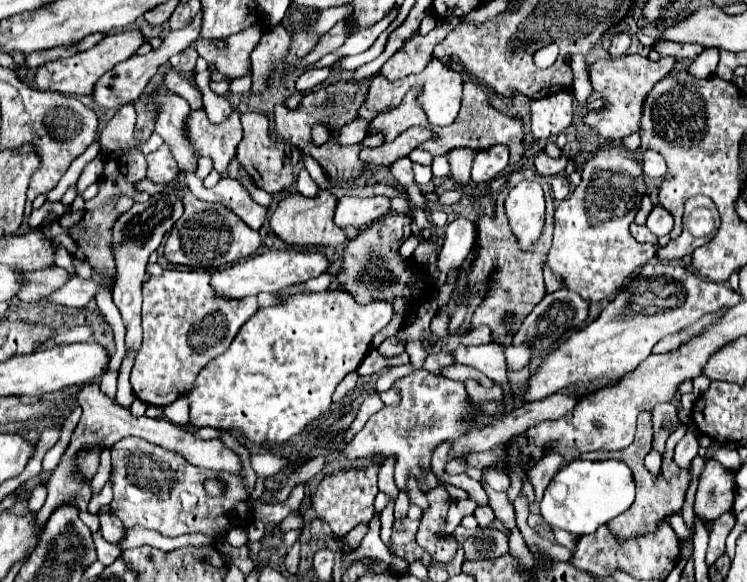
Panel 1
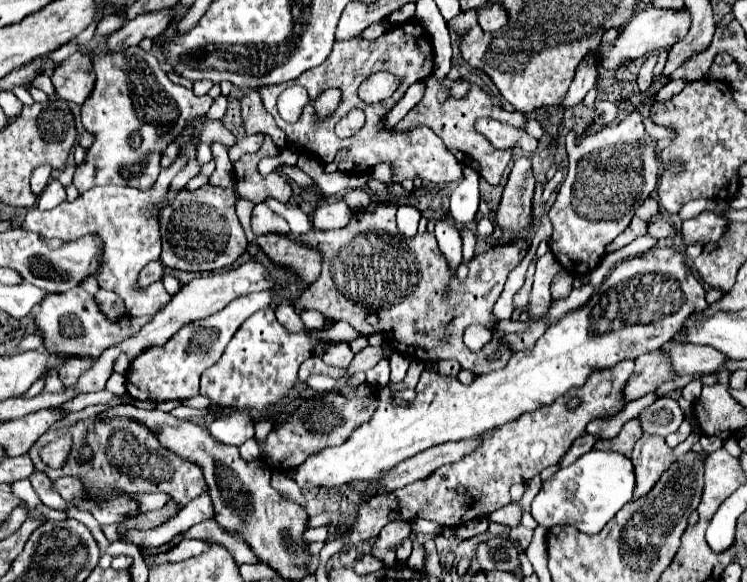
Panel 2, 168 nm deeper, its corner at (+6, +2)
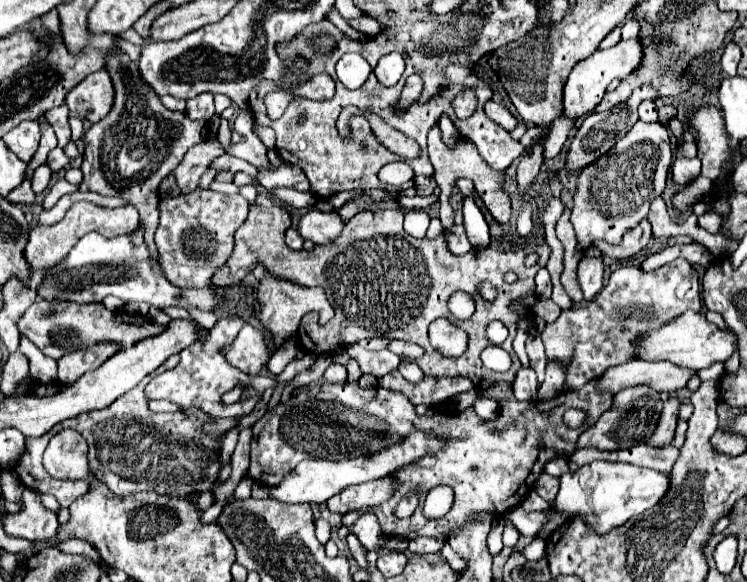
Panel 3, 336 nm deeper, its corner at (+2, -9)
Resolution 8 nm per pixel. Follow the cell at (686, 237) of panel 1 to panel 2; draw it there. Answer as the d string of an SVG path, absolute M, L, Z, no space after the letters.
M702 211L698 217L682 223L684 245L708 245L718 241L724 233L724 225L728 225L728 219L722 219L712 211Z

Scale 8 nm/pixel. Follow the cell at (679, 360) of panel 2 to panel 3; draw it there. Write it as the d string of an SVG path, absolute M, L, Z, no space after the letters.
M630 360L618 366L608 368L600 380L598 388L602 392L620 392L628 386L638 386L638 384L648 384L656 392L678 392L682 390L690 376L694 372L690 368L676 368L674 364L668 362L642 362L642 360Z

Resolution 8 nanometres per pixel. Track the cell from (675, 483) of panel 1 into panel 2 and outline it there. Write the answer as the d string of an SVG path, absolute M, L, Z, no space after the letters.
M644 433L636 441L634 451L632 451L632 465L634 465L634 473L636 473L636 487L634 487L632 501L638 501L648 491L652 491L652 487L662 477L662 473L680 455L688 453L698 439L700 439L700 435L698 433L692 433L686 443L682 443L676 449L672 449L672 447L666 445L664 437L656 437L656 435L646 435Z

